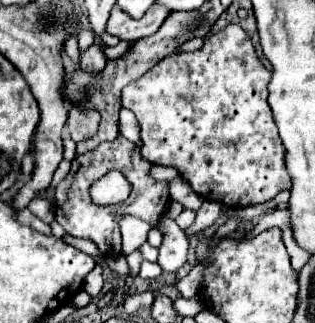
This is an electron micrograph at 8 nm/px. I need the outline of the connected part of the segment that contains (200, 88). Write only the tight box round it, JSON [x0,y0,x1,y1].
[122,23,290,207]

